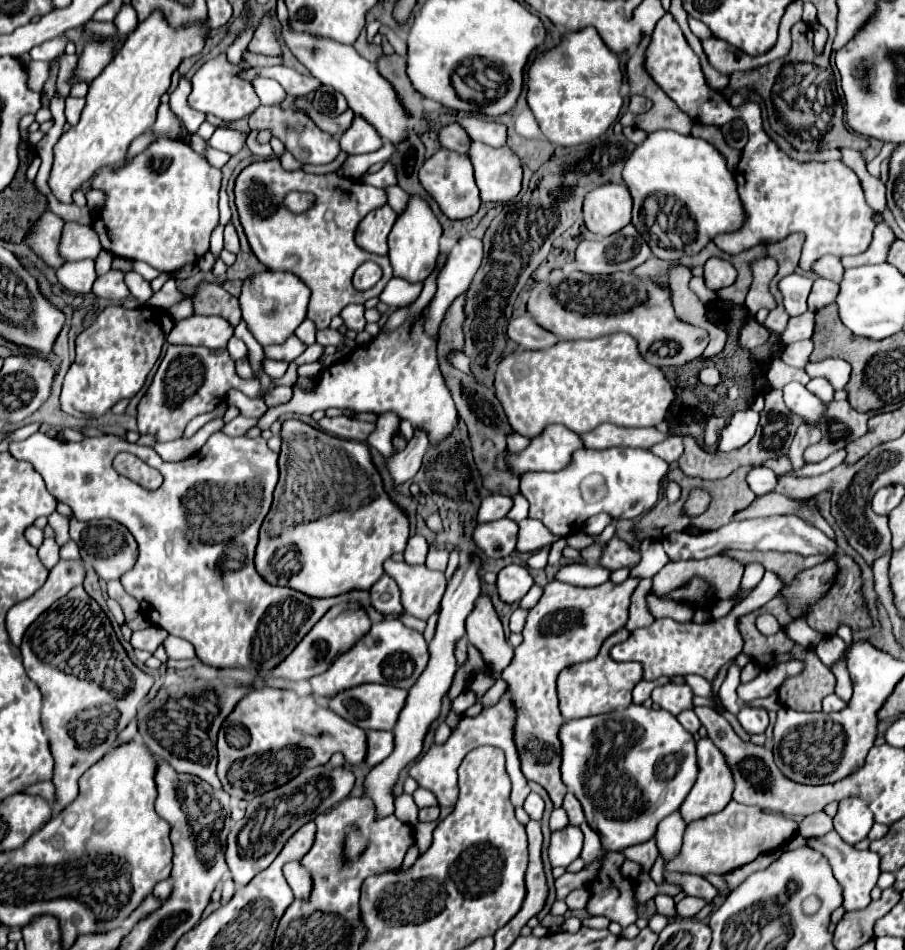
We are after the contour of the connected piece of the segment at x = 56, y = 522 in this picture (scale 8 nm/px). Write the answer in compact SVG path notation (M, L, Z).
M55 511L55 513L49 515L49 525L51 525L53 531L67 531L69 529L69 519Z

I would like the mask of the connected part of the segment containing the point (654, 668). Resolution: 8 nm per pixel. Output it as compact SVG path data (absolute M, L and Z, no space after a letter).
M765 571L759 585L755 585L751 589L751 593L741 603L737 603L725 617L713 619L713 621L707 621L701 625L691 623L691 621L679 623L675 619L657 619L653 625L633 631L627 641L615 645L611 649L611 657L617 661L641 663L645 681L655 681L661 675L673 677L673 675L687 675L687 673L695 673L695 675L701 675L707 681L711 681L717 675L717 671L727 661L737 657L743 649L743 637L737 627L739 617L763 607L771 597L775 597L775 593L779 589L781 589L779 577L775 577L775 573L771 573L771 571Z

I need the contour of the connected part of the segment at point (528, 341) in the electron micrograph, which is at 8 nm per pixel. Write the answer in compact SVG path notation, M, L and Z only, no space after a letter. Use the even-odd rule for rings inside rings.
M531 317L511 319L507 325L507 337L525 349L543 349L559 341L555 335L547 333L545 329L539 329L539 325L531 321Z

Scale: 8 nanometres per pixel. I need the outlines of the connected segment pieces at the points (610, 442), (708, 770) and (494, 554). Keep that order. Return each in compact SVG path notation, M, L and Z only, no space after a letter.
M603 423L595 427L589 433L579 435L583 441L583 447L589 449L607 449L607 447L641 447L649 449L655 445L655 441L663 441L667 433L659 433L657 429L627 429L627 427L615 427L611 423Z
M701 739L697 743L697 767L699 767L699 773L697 773L697 779L689 791L689 795L685 797L683 805L681 805L681 817L691 823L695 819L703 819L705 815L709 813L717 813L721 811L729 801L731 801L731 795L733 795L733 775L731 775L731 769L727 765L727 759L725 755L713 745L713 741L709 739Z
M503 517L489 523L479 523L473 531L475 545L491 559L507 557L515 551L517 523Z

